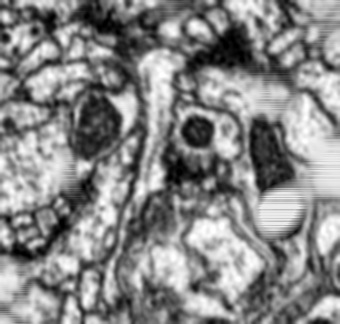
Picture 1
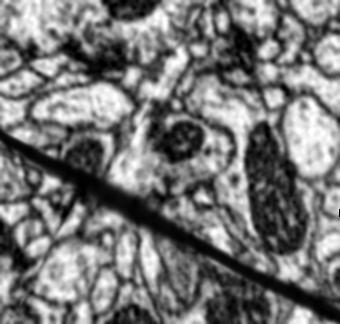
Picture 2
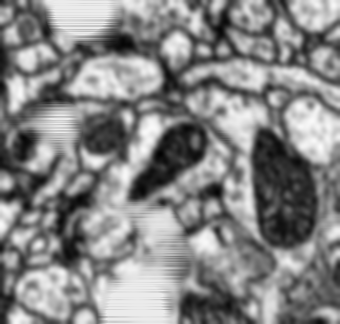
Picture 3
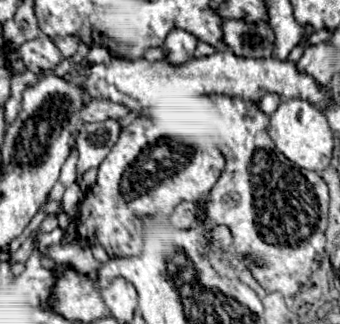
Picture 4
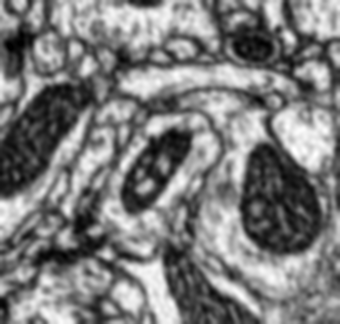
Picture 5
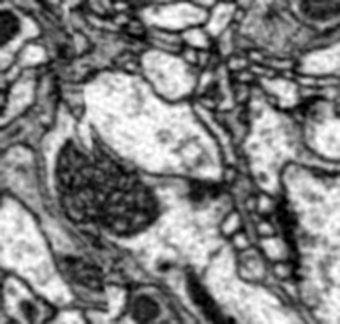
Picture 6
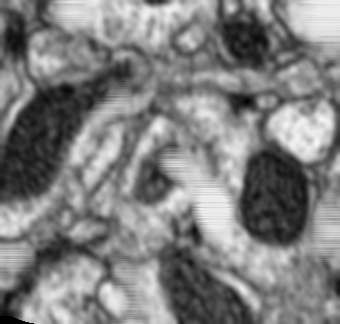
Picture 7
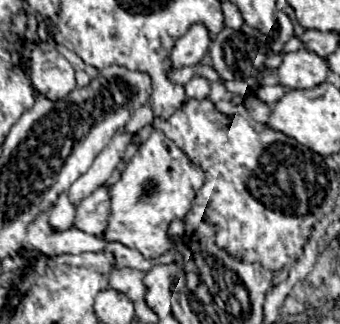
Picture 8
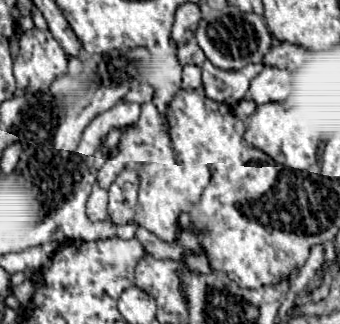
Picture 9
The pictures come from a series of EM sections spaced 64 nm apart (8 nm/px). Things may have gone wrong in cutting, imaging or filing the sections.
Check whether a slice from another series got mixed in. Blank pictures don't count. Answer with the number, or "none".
6

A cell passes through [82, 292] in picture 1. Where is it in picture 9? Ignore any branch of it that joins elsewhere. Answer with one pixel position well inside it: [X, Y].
[138, 309]

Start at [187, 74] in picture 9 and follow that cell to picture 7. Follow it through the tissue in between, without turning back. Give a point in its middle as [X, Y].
[199, 58]

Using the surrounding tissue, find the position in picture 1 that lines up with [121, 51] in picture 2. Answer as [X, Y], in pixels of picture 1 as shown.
[118, 24]

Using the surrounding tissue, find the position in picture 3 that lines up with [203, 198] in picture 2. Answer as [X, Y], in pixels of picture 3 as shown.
[213, 199]

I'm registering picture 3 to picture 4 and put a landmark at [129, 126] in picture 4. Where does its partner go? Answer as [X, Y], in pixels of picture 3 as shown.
[140, 122]

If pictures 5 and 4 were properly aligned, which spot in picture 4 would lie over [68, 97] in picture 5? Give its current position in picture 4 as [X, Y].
[67, 98]

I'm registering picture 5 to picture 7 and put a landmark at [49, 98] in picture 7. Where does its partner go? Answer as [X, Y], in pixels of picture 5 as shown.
[56, 93]

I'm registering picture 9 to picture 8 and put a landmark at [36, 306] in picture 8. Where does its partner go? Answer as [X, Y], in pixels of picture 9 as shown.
[63, 298]

